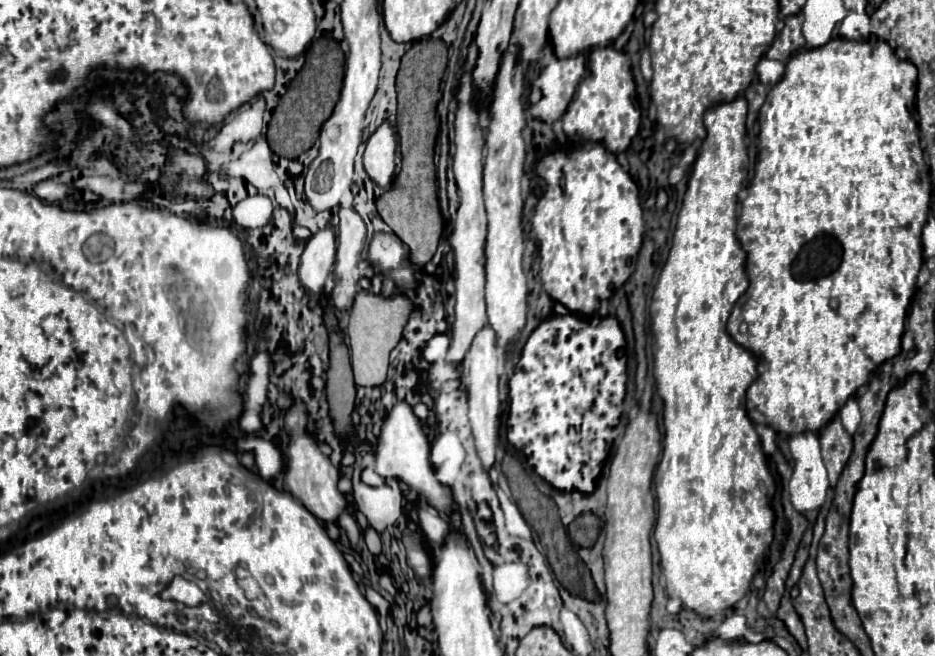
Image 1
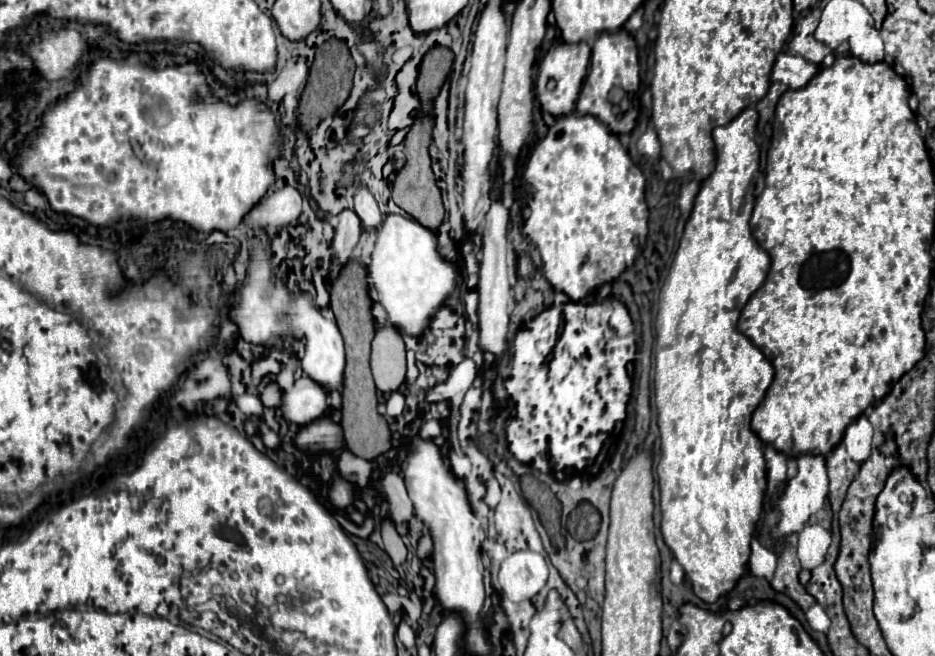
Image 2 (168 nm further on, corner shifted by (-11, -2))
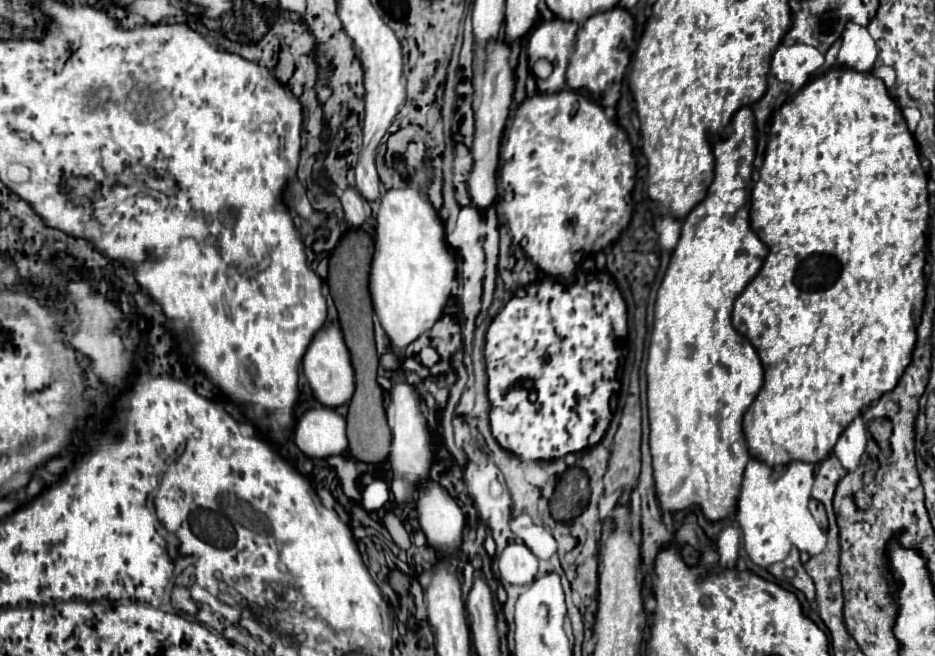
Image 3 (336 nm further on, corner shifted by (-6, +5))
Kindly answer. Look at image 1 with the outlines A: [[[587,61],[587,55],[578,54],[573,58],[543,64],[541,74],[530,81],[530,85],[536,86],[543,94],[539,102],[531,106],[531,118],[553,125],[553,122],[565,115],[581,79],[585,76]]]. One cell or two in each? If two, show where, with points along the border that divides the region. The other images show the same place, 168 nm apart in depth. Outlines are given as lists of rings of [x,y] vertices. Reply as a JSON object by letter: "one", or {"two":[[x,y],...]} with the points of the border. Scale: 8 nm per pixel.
{"A":"one"}

